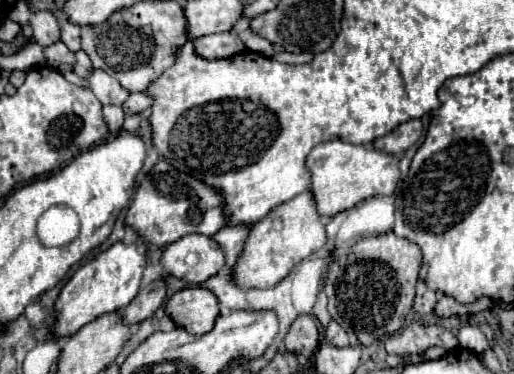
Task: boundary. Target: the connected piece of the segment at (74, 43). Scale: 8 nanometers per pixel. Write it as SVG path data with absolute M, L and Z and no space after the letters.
M64 22L62 24L62 42L72 50L72 52L78 52L80 50L80 28L72 22Z

